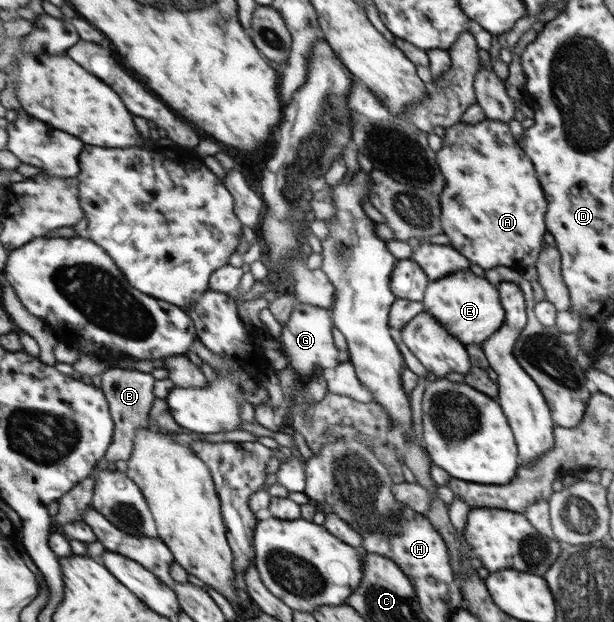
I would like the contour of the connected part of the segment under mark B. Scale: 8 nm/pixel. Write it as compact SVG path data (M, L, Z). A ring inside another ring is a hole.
M109 367L102 377L101 387L105 391L109 414L113 421L110 445L104 459L98 465L100 468L106 468L106 461L126 461L132 451L135 433L142 428L151 428L147 417L152 400L155 398L152 394L152 383L155 379L150 373L118 367Z

